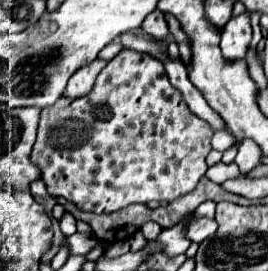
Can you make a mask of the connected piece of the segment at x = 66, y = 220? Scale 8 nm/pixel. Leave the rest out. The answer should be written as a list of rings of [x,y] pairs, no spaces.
[[[65,212],[59,222],[61,222],[61,232],[63,232],[63,234],[67,234],[67,236],[75,234],[75,230],[77,230],[77,220],[75,220],[75,216],[73,216],[71,212]]]

